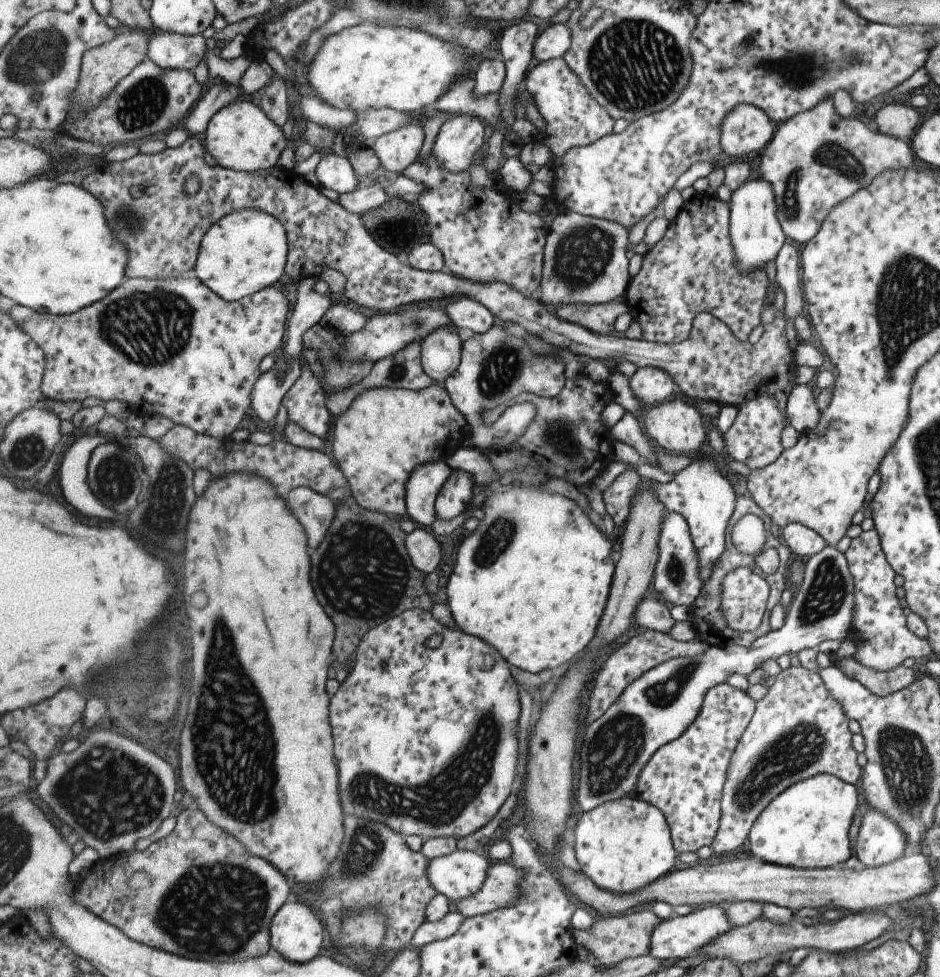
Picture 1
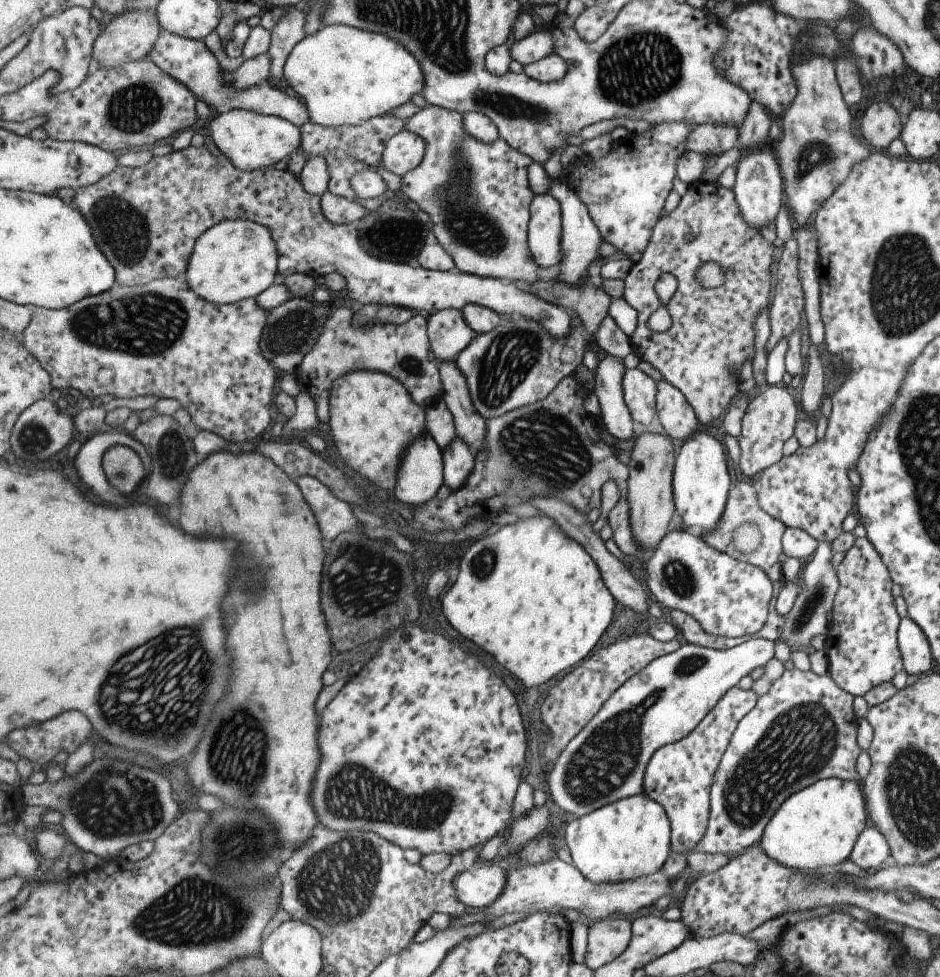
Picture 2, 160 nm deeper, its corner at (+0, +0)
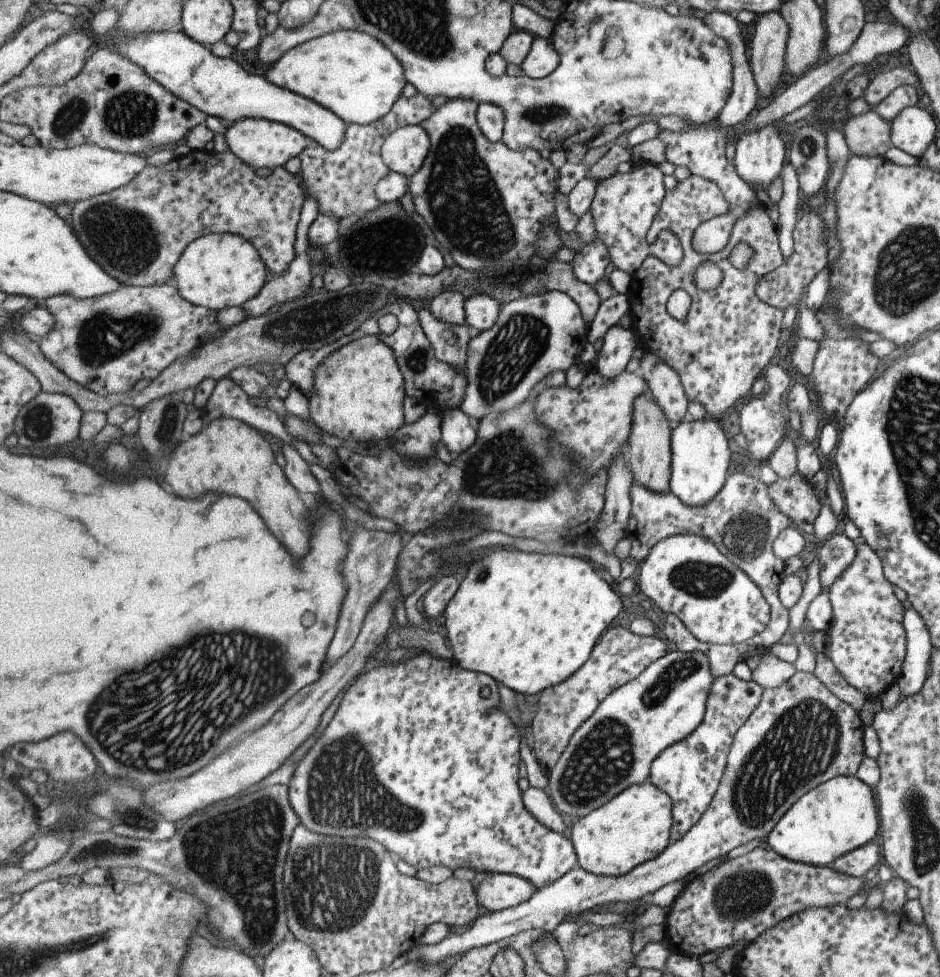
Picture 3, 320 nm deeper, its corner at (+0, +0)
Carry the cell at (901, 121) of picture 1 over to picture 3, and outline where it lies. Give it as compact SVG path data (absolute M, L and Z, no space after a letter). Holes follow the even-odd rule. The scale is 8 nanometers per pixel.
M873 111L853 115L842 129L845 144L855 156L885 157L892 145L889 133L889 122Z

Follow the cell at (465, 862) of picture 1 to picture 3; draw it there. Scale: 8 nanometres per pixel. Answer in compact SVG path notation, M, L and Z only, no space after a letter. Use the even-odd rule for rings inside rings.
M490 873L476 890L478 901L491 912L504 911L526 903L537 892L525 877L509 873Z

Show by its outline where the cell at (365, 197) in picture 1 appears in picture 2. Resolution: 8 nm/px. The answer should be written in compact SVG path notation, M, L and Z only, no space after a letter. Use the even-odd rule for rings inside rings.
M331 191L322 196L322 204L325 216L336 225L355 225L368 213L359 200L352 201Z

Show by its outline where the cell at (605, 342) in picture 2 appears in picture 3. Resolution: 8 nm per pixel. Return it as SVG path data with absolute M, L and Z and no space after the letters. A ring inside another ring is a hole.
M615 293L611 298L604 300L588 334L591 344L599 338L603 340L609 329L614 324L621 322L622 318L631 312L630 308L627 294Z

